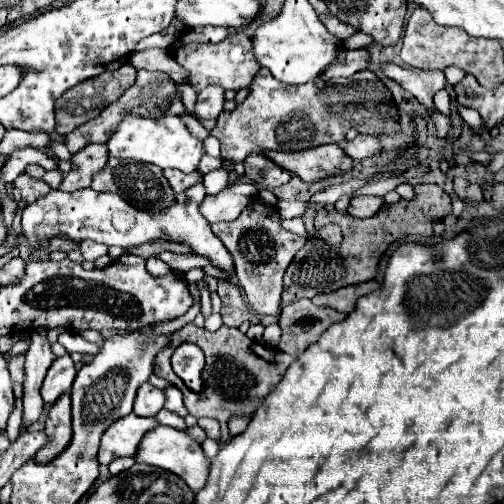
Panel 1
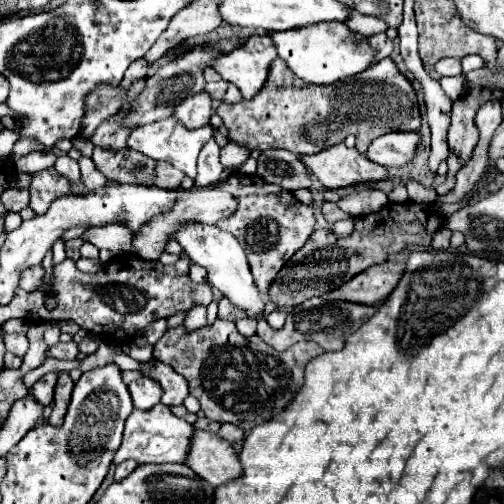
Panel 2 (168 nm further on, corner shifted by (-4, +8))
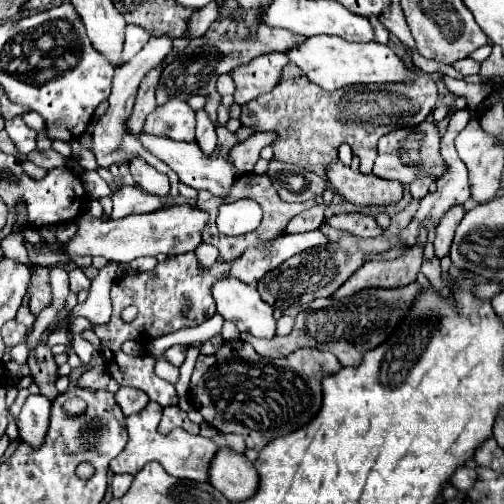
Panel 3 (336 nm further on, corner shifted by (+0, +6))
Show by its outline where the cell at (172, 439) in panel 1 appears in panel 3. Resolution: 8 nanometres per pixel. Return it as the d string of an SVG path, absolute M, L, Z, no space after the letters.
M224 446L218 448L216 458L212 458L212 466L208 468L208 482L228 500L240 502L256 492L258 474L244 454Z

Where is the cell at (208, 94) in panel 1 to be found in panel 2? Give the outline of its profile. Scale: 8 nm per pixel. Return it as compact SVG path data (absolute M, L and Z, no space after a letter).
M206 92L190 96L188 100L184 100L174 108L174 118L188 130L206 126L210 122L210 116L212 116L212 100Z

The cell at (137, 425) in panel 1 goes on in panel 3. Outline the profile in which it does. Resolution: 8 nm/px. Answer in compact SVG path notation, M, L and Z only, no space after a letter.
M148 402L148 406L138 412L138 414L132 414L126 418L126 428L128 428L128 444L126 448L110 462L110 470L114 474L136 474L142 470L144 464L156 460L164 466L164 470L176 478L188 478L188 480L208 480L208 466L210 466L210 460L212 456L216 454L218 446L214 440L210 438L204 438L200 434L188 434L186 430L172 430L170 434L162 436L158 434L158 422L162 418L162 408L156 404L156 402Z

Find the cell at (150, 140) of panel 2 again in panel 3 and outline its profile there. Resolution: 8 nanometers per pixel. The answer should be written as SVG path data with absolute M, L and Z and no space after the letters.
M140 134L138 136L142 146L152 152L156 158L160 158L164 164L168 164L180 178L180 182L184 182L186 186L190 188L196 188L196 190L212 190L214 196L224 196L232 182L238 178L238 172L232 164L228 164L228 160L214 160L210 156L206 156L196 142L176 142L176 140L170 140L170 138L156 138L156 136L150 136L150 134Z

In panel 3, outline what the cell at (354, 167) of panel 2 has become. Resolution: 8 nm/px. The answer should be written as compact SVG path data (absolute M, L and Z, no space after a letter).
M354 156L352 158L352 164L350 166L344 166L340 160L332 162L328 168L326 168L326 180L328 184L332 186L332 190L336 194L340 194L344 200L352 202L352 204L394 204L402 198L402 192L404 192L404 186L400 182L392 182L392 180L384 180L384 178L376 178L374 174L362 174L358 170L358 158Z

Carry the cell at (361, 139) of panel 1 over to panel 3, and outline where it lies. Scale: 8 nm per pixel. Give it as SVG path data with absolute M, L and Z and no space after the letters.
M424 120L414 128L394 130L378 140L378 158L374 164L374 174L386 180L400 180L404 186L420 176L440 176L444 172L444 162L440 158L440 136L436 126Z

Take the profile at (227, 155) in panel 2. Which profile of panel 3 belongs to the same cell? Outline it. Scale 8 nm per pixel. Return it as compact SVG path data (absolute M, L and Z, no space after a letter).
M256 132L248 140L234 144L228 152L228 160L236 166L238 174L250 174L254 164L260 158L260 150L274 140L276 140L276 134L272 132Z

